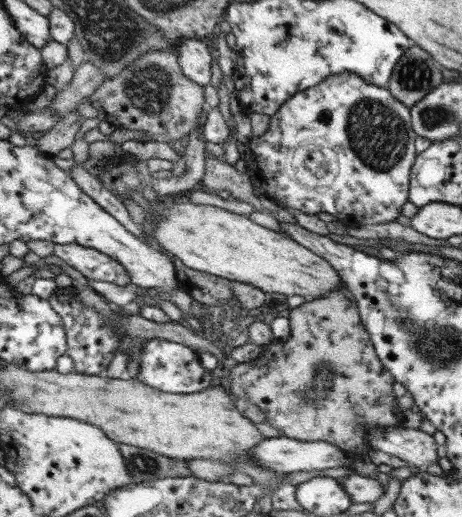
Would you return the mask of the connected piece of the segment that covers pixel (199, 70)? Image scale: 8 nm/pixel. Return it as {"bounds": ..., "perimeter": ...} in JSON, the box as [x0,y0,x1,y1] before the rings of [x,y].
{"bounds":[173,39,212,86],"perimeter":[[[184,39],[177,41],[173,49],[184,76],[202,86],[210,84],[210,76],[212,76],[211,44],[207,43],[207,40]]]}

